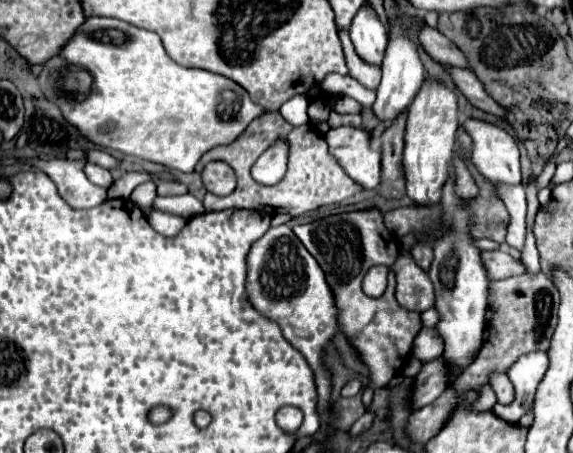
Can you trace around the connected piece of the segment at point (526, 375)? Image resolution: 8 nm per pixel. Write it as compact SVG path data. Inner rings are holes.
M534 351L522 355L508 371L508 377L516 389L516 399L512 405L496 405L494 413L504 421L520 421L524 413L532 411L534 393L550 365L548 351Z

